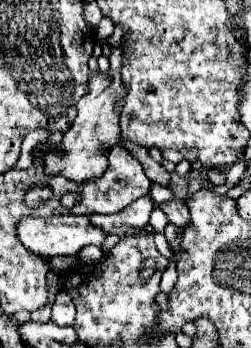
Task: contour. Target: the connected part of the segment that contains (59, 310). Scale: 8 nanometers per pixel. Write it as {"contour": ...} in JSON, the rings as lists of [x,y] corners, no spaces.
{"contour":[[[59,293],[52,308],[51,320],[57,325],[73,325],[76,316],[76,308],[73,301],[69,301],[67,293]]]}

